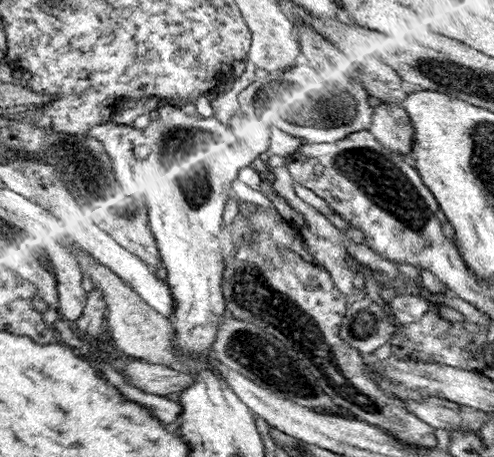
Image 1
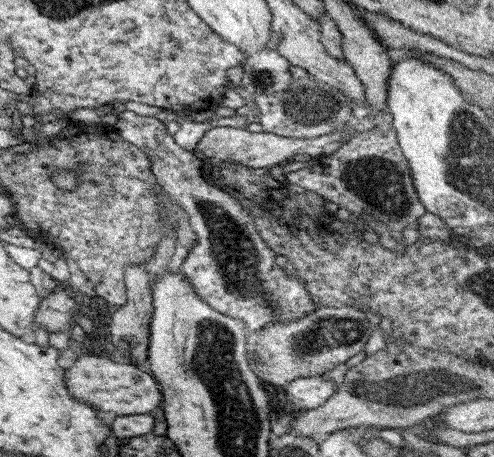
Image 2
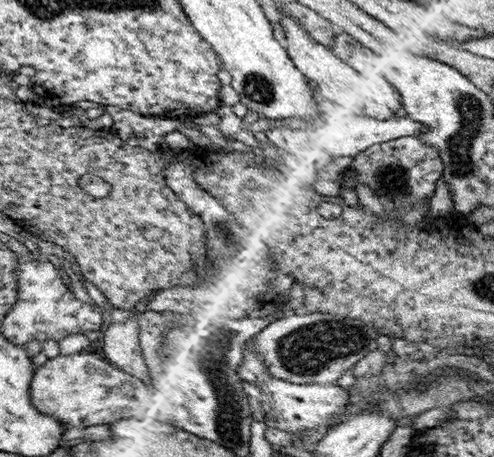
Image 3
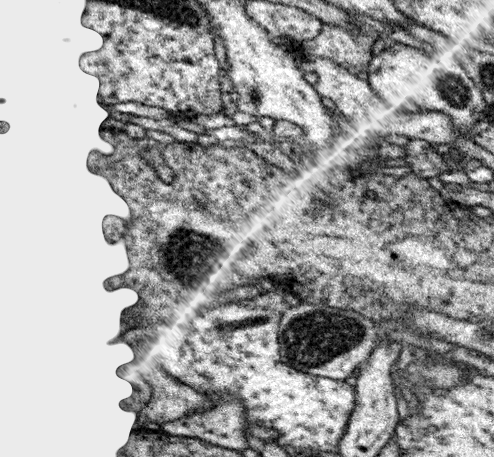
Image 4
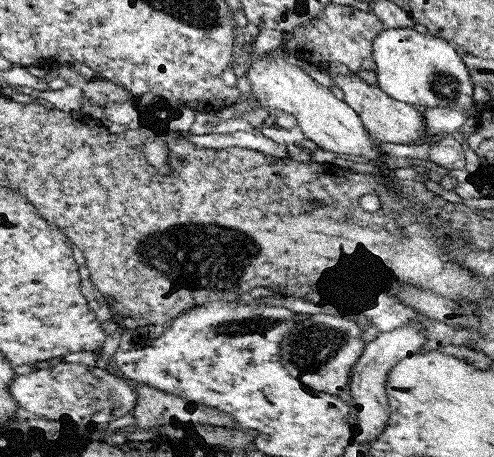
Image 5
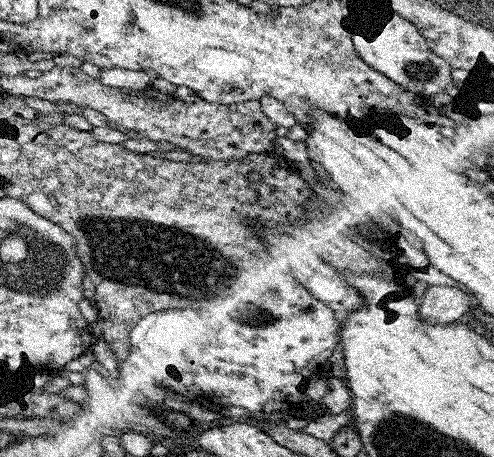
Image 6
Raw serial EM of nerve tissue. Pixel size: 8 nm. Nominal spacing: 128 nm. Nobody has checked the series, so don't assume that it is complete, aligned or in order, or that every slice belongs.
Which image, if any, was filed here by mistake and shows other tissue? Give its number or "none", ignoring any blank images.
none

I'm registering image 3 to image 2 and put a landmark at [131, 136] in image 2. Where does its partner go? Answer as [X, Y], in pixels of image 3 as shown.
[126, 140]

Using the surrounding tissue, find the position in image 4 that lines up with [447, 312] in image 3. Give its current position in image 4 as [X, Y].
[446, 303]

